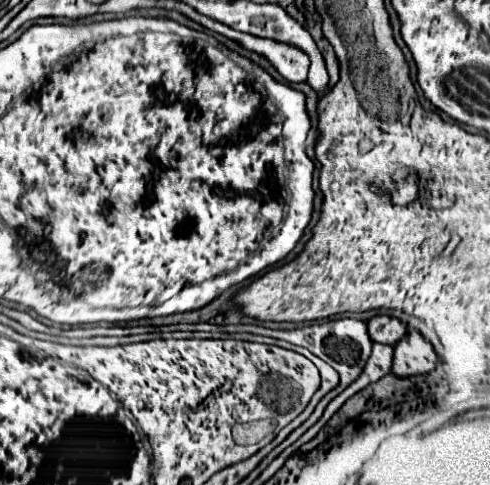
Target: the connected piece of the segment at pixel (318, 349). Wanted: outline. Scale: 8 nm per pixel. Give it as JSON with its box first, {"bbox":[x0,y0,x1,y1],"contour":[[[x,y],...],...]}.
{"bbox":[178,318,372,447],"contour":[[[338,318],[338,320],[326,320],[326,322],[320,322],[320,324],[310,324],[310,326],[304,326],[304,328],[294,328],[294,330],[272,330],[272,328],[266,328],[266,326],[258,326],[258,324],[238,324],[238,325],[213,325],[205,322],[179,324],[178,331],[204,331],[204,332],[221,332],[221,333],[236,333],[239,331],[254,332],[254,334],[262,334],[262,336],[272,336],[272,338],[282,338],[290,344],[296,346],[304,346],[308,348],[312,354],[316,354],[318,358],[322,358],[324,362],[328,362],[338,374],[340,374],[340,384],[329,393],[327,393],[322,400],[317,404],[315,410],[310,417],[298,428],[296,428],[279,446],[289,447],[296,440],[298,440],[313,424],[315,424],[322,416],[326,404],[329,404],[341,390],[344,390],[348,384],[352,384],[356,380],[356,376],[362,372],[366,360],[370,358],[370,352],[372,352],[372,340],[370,340],[370,334],[368,334],[368,326],[364,320],[358,320],[358,318]]]}

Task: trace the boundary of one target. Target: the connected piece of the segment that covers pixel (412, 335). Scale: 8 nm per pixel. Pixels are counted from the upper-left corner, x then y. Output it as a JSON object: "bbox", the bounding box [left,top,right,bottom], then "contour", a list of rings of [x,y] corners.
{"bbox":[392,330,438,376],"contour":[[[410,330],[402,336],[402,340],[394,346],[394,364],[392,372],[396,376],[414,376],[426,374],[434,370],[438,364],[438,356],[432,344],[418,332]]]}

